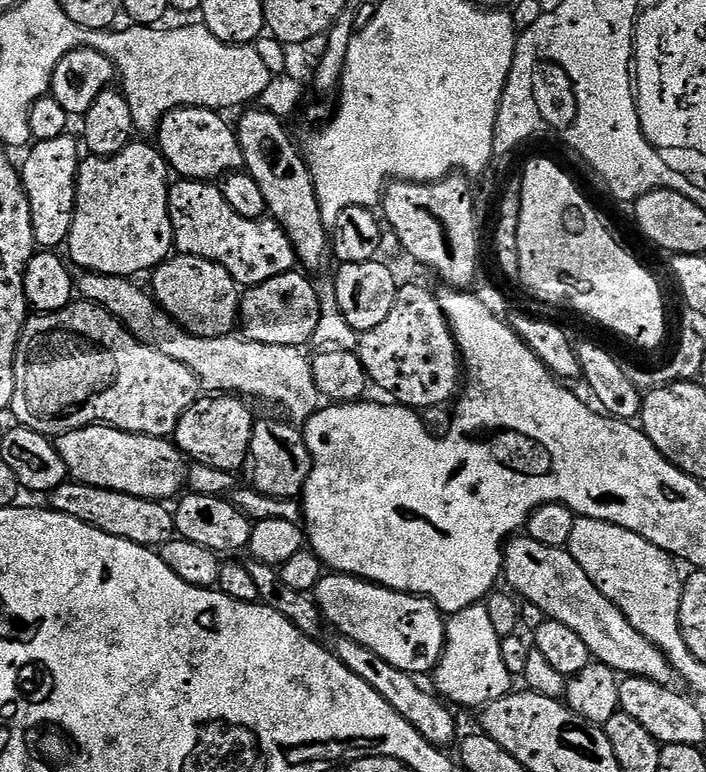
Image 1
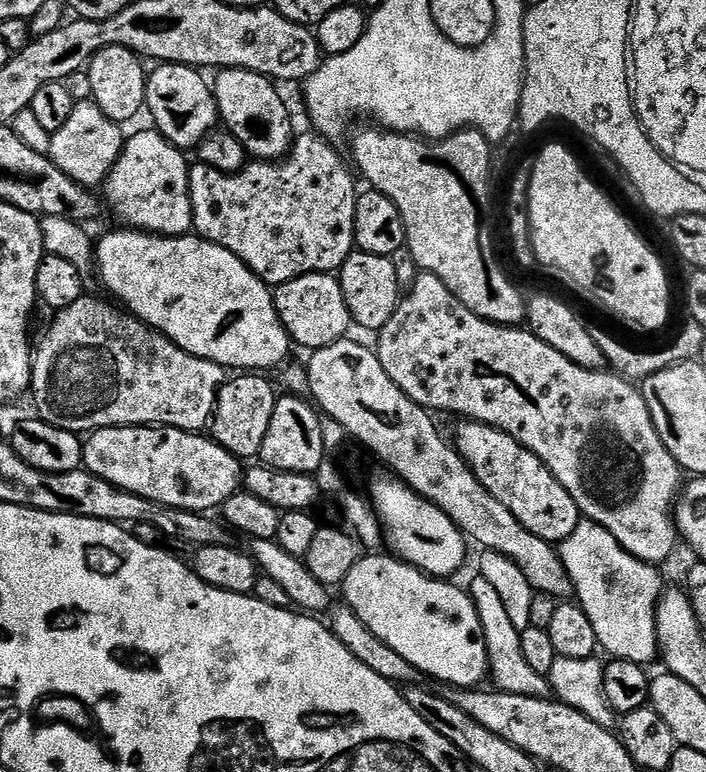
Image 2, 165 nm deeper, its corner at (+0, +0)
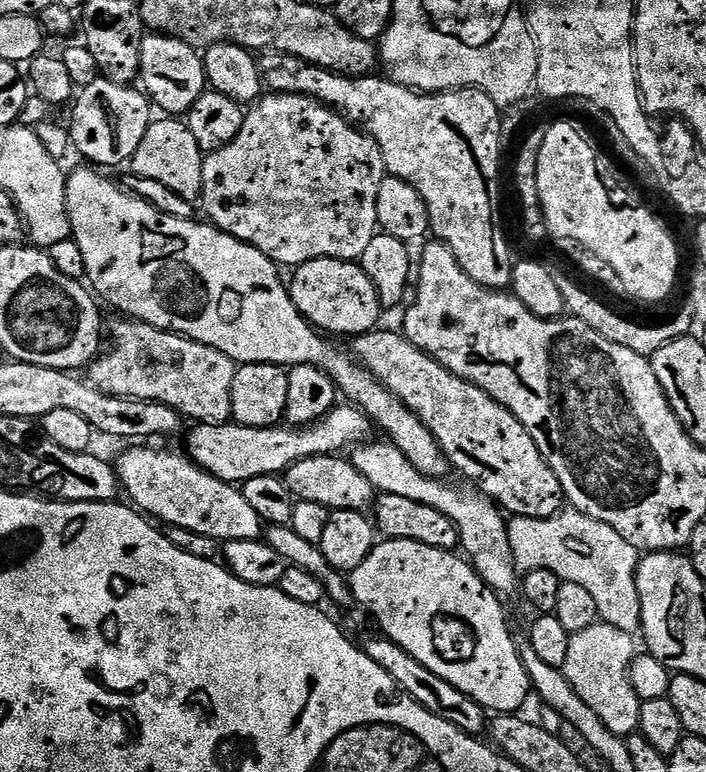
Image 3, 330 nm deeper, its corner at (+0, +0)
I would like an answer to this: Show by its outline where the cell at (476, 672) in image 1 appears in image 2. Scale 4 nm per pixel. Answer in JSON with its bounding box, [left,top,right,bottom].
[470,574,549,696]

